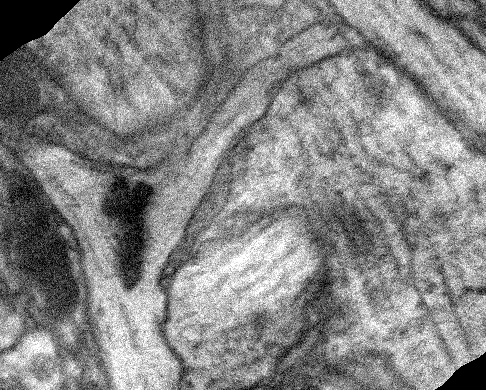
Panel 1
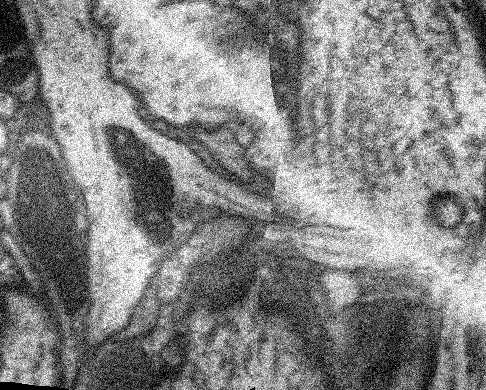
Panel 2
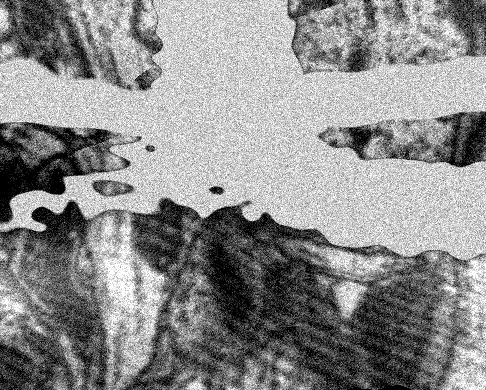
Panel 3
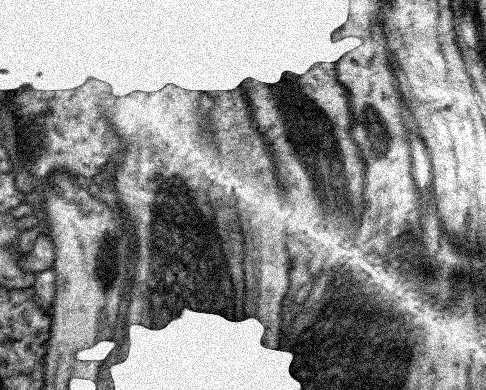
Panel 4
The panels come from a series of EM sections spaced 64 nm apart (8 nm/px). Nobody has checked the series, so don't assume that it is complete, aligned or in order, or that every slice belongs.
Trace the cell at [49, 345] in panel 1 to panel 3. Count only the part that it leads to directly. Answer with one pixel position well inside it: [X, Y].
[34, 143]

